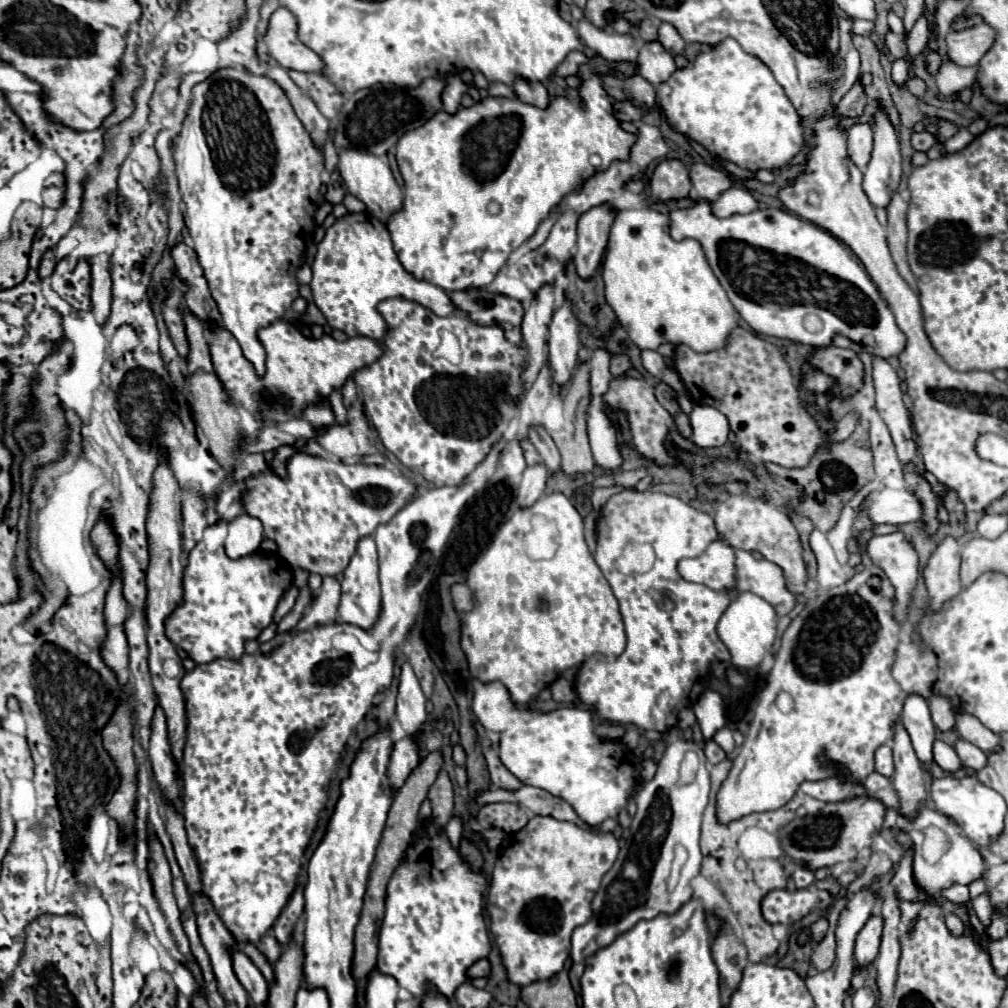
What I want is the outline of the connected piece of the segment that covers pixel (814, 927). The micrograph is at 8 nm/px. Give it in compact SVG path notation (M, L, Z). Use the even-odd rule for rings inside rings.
M819 918L817 922L813 922L813 924L809 926L809 932L811 932L811 940L813 940L813 944L819 944L819 942L825 938L827 928L829 928L827 918Z

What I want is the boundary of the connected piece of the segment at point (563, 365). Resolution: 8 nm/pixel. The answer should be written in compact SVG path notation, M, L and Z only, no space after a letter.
M565 300L553 314L549 324L549 368L551 382L557 388L565 388L571 382L573 370L577 366L579 352L579 324L573 316L571 302Z

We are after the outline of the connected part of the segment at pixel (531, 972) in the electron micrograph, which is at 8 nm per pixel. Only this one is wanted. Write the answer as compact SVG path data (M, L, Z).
M533 816L525 828L511 834L511 844L499 852L485 900L489 928L501 952L509 982L529 986L555 976L571 952L571 934L591 916L591 900L601 876L619 854L611 832L593 834L573 822Z

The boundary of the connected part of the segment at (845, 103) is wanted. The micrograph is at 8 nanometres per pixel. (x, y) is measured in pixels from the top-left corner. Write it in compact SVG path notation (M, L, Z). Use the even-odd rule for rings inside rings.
M857 78L857 82L851 86L851 90L837 104L835 116L837 118L859 118L863 114L867 102L869 102L869 98L861 86L861 80Z

